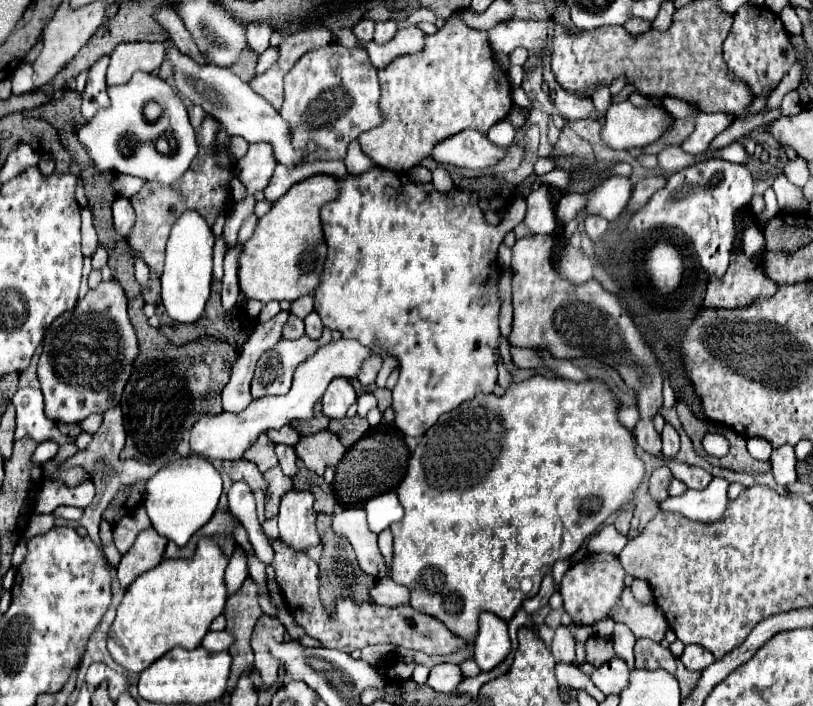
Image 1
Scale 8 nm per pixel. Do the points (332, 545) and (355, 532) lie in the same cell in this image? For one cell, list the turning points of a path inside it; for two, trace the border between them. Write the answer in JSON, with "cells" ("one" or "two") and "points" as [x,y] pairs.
{"cells":"two","points":[[332,516],[333,531],[337,535],[349,540],[349,543],[351,543],[355,550],[360,568],[366,574],[377,579]]}

